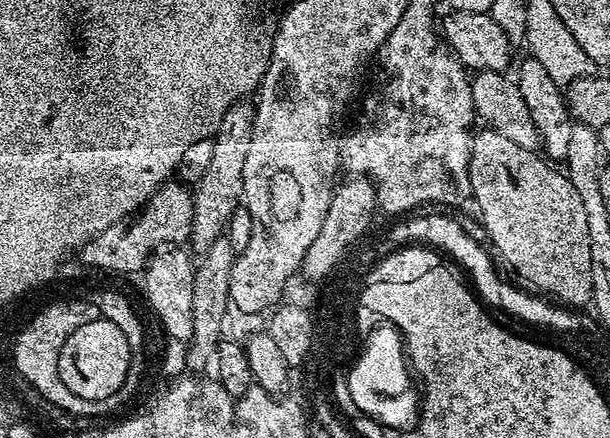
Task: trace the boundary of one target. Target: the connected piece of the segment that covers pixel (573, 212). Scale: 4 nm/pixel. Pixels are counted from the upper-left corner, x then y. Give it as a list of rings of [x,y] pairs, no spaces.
[[[489,127],[482,129],[482,131],[477,130],[471,138],[469,183],[473,202],[478,203],[477,216],[486,229],[489,244],[494,244],[498,248],[499,255],[524,280],[531,281],[535,285],[533,286],[535,290],[543,289],[538,291],[543,294],[551,293],[551,295],[546,294],[551,298],[559,297],[563,301],[559,302],[566,307],[589,306],[594,300],[592,256],[587,216],[576,187],[573,187],[571,181],[559,168],[550,164],[535,150],[519,147]]]

